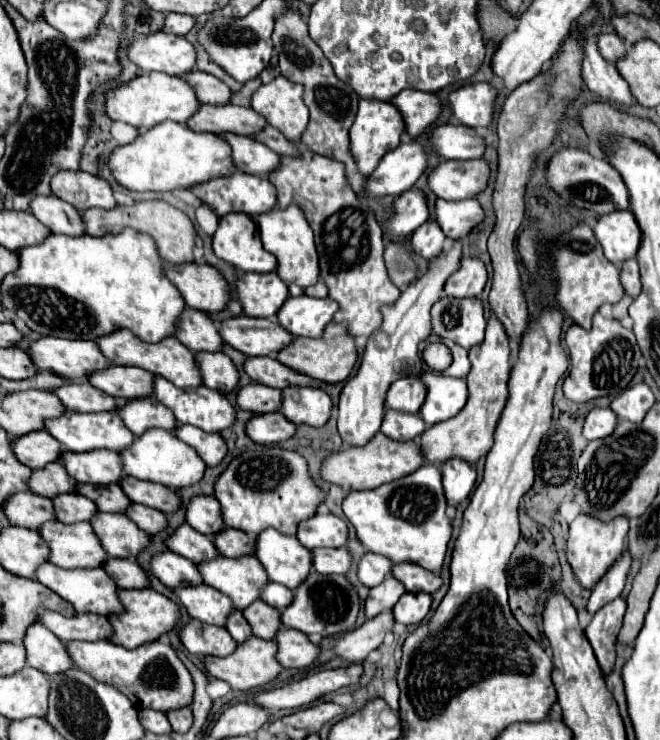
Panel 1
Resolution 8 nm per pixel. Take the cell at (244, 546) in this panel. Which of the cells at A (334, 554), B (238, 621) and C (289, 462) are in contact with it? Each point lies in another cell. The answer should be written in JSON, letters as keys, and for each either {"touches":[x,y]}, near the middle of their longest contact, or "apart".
{"A":"apart","B":"apart","C":{"touches":[242,530]}}

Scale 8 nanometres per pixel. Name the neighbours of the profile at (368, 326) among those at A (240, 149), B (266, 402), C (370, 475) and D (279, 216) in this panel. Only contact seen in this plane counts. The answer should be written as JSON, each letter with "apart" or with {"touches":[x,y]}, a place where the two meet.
{"A":{"touches":[277,168]},"B":"apart","C":"apart","D":{"touches":[312,232]}}

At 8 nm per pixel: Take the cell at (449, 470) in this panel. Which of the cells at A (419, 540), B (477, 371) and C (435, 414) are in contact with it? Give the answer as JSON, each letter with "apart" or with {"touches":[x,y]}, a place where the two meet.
{"A":{"touches":[443,487]},"B":{"touches":[458,457]},"C":"apart"}

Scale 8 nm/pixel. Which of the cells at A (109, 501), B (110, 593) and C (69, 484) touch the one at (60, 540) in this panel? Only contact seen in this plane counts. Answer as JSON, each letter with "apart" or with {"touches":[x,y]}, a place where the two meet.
{"A":"apart","B":{"touches":[75,568]},"C":"apart"}

